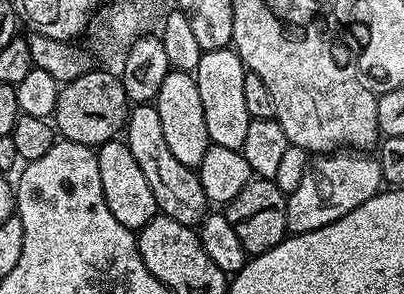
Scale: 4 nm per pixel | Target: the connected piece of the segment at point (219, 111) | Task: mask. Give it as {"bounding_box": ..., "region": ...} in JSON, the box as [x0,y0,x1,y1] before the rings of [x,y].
{"bounding_box":[194,48,250,150],"region":[[[232,48],[206,50],[198,60],[194,77],[198,84],[198,96],[202,96],[202,112],[206,112],[206,132],[211,145],[231,150],[240,150],[243,147],[250,121],[242,93],[245,73],[244,61]]]}

